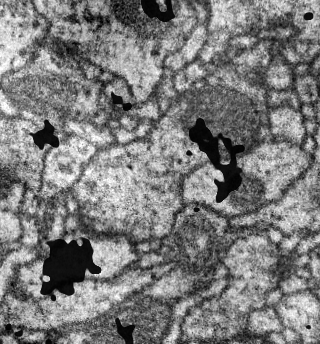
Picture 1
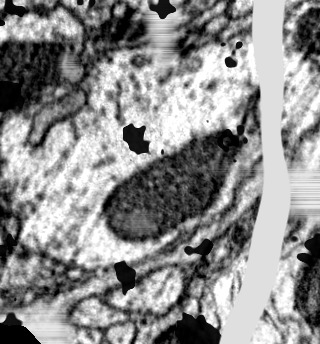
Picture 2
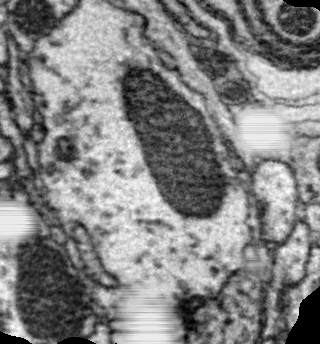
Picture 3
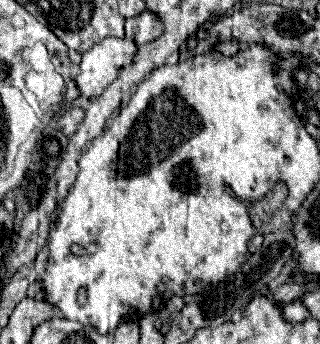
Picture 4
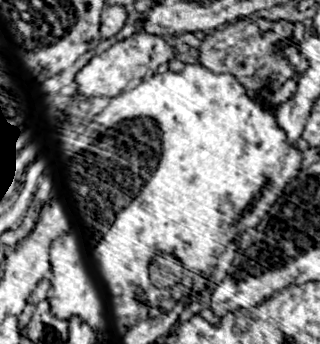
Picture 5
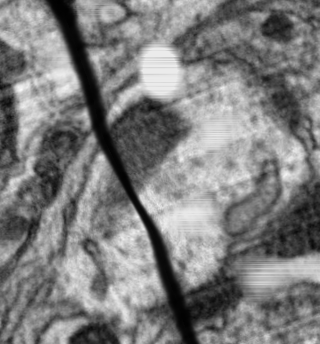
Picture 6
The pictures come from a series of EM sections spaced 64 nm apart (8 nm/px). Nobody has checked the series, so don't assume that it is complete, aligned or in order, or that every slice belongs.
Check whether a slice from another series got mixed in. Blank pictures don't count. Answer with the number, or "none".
1

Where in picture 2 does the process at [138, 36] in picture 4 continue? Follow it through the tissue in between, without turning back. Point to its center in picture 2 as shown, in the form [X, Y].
[91, 311]

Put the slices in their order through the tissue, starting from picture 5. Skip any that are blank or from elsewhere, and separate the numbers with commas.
5, 3, 2, 6, 4

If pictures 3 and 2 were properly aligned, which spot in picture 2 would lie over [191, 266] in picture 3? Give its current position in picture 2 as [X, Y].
[53, 213]

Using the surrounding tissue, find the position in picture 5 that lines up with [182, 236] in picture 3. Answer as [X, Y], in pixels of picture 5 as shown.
[191, 130]

